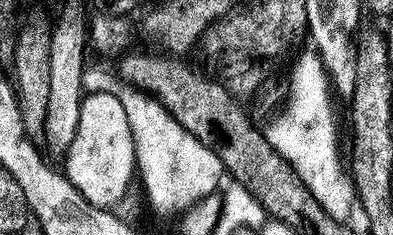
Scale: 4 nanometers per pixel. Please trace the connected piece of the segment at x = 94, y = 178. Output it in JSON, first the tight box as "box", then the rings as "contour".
{"box":[66,94,138,210],"contour":[[[100,94],[89,97],[86,104],[86,117],[80,122],[82,138],[74,150],[75,160],[68,164],[66,176],[95,207],[114,210],[127,198],[132,180],[138,174],[138,145],[128,111],[118,98]]]}

